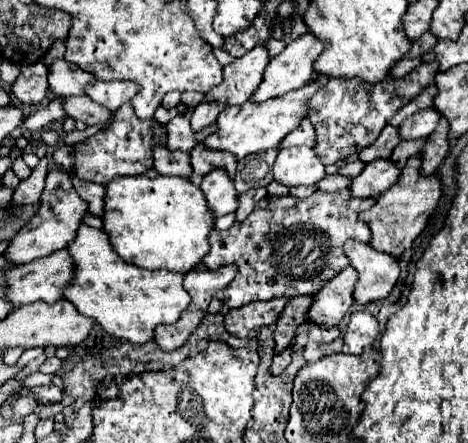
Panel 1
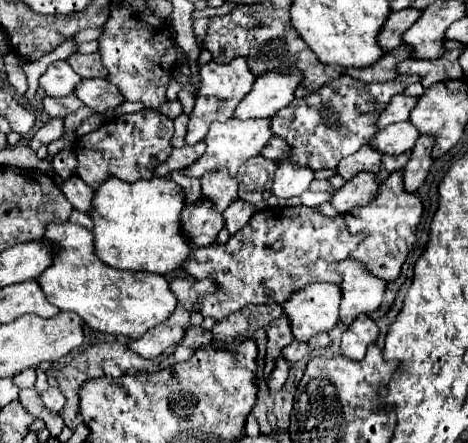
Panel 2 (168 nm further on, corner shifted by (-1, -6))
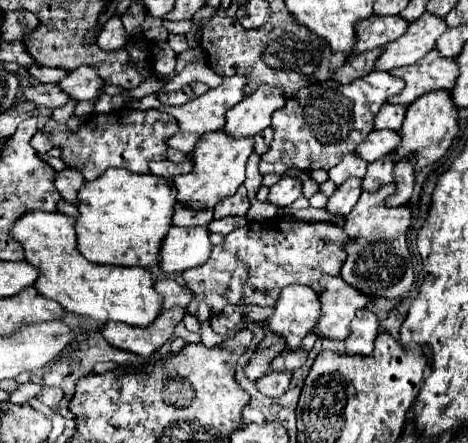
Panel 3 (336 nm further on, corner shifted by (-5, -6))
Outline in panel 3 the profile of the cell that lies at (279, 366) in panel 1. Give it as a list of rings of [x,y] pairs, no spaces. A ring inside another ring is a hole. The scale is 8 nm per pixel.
[[[267,373],[265,377],[255,381],[257,391],[261,391],[263,395],[269,397],[281,397],[291,381],[291,373]]]

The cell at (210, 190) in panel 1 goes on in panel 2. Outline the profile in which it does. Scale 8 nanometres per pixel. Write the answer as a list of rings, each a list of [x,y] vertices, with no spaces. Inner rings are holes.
[[[207,199],[193,203],[193,207],[185,207],[181,213],[183,229],[193,247],[207,247],[215,241],[217,233],[225,227],[225,219],[219,211],[213,211],[213,205]]]

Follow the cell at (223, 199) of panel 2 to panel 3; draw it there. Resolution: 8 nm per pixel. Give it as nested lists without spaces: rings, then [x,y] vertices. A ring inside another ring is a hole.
[[[241,185],[235,195],[229,195],[229,197],[225,197],[225,199],[221,199],[221,201],[213,207],[213,213],[215,213],[215,219],[229,217],[229,215],[243,215],[243,217],[245,217],[247,211],[249,211],[249,207],[251,207],[251,201],[249,201],[249,197],[247,197],[245,187]]]

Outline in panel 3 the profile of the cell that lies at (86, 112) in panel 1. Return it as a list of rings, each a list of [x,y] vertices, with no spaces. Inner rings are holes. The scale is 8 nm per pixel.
[[[39,83],[39,85],[31,85],[27,89],[23,89],[23,97],[39,107],[47,107],[47,109],[55,109],[61,107],[69,101],[69,95],[65,95],[55,83]]]

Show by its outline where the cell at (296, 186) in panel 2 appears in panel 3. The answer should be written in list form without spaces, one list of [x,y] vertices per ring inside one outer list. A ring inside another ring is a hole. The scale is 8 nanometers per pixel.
[[[281,177],[281,181],[269,187],[267,201],[273,203],[275,207],[287,207],[299,197],[301,197],[301,181],[295,177]]]

